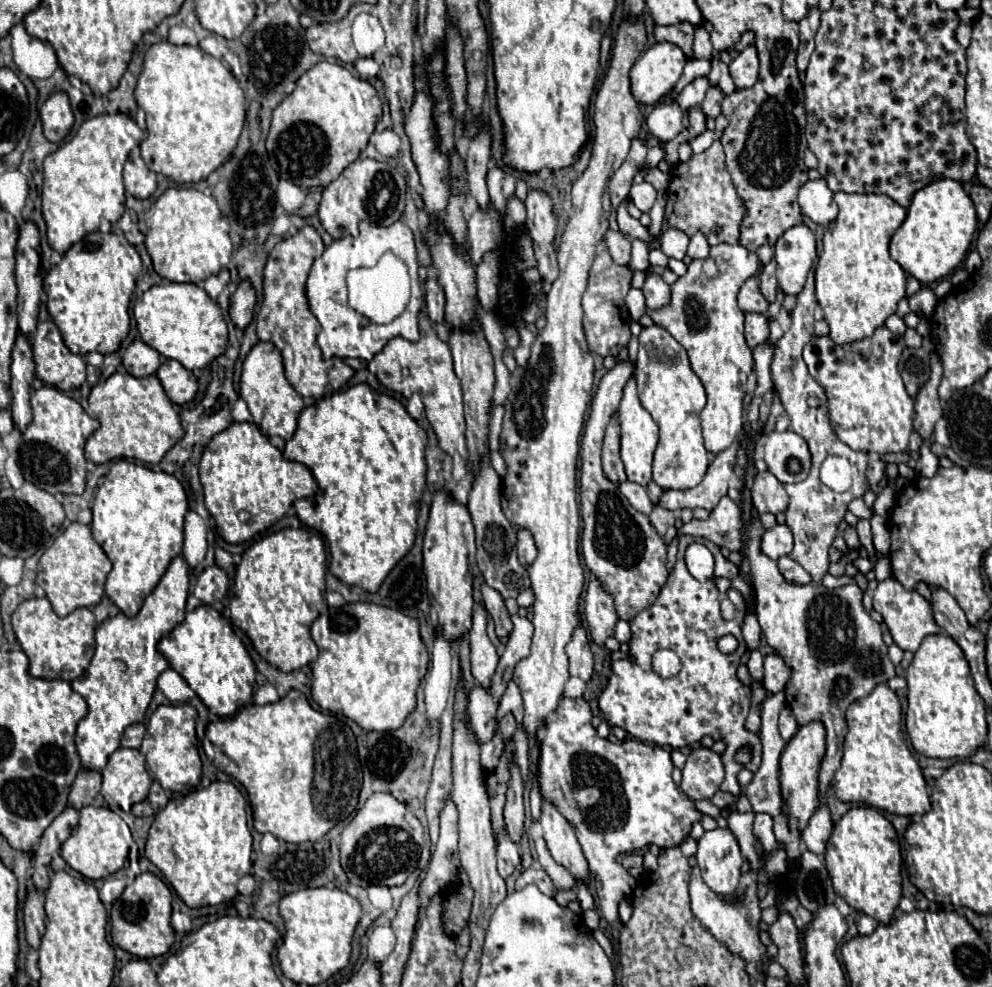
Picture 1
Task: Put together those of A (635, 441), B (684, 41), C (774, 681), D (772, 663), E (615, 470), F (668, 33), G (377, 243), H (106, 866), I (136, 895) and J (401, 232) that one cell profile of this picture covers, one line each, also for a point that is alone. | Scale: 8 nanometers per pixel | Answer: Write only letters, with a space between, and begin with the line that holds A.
A
B F
C D
E
G J
H
I

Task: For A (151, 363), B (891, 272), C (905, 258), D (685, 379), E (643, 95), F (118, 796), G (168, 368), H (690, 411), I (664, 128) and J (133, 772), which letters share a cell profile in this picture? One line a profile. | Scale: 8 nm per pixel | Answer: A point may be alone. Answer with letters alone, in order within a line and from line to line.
A
B
C
D H
E
F J
G
I

